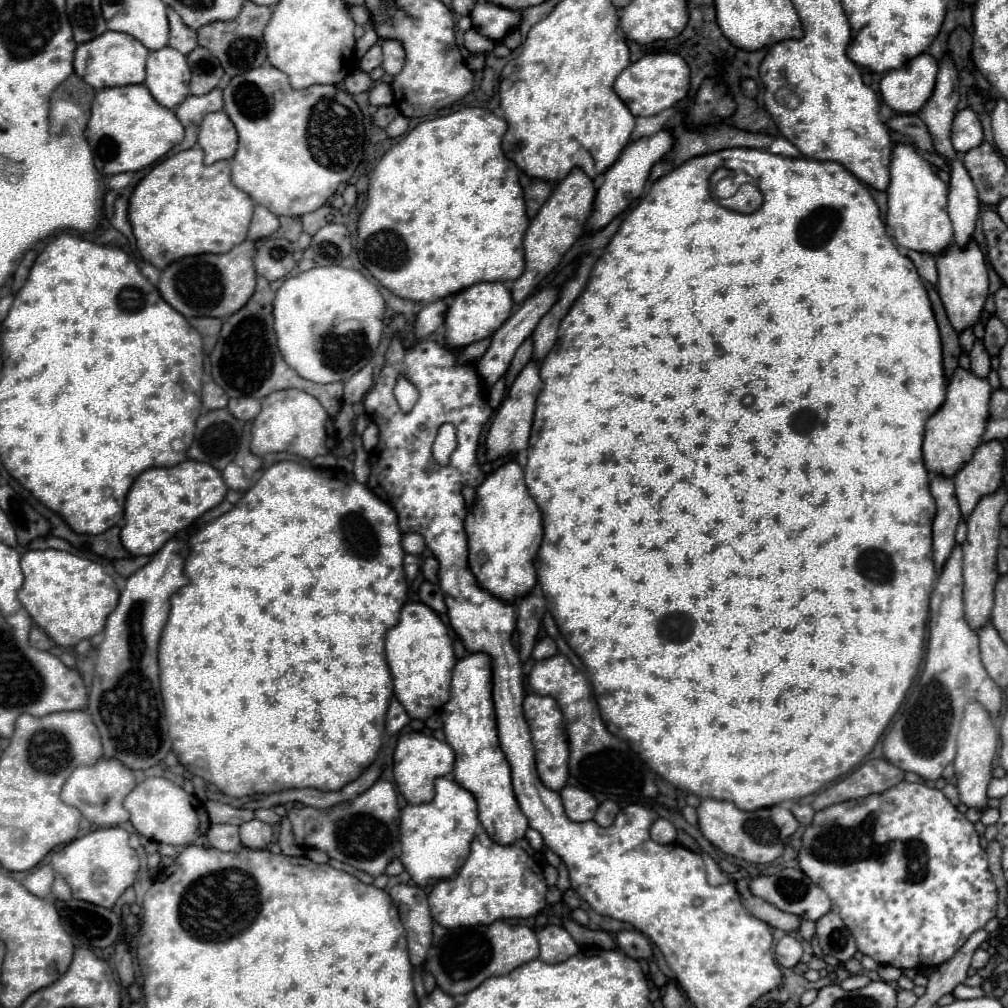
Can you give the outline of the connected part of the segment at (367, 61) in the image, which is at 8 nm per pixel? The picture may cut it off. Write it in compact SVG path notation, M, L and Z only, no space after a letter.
M376 43L376 45L372 45L372 47L368 49L368 53L358 61L358 67L360 67L362 71L370 73L372 69L380 67L380 63L382 63L382 49L380 49L380 45Z

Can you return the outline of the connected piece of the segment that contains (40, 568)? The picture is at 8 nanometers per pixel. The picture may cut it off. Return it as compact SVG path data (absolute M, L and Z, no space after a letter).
M36 549L22 555L20 567L24 573L24 585L18 591L18 599L34 623L40 625L56 645L74 647L82 639L102 633L110 611L118 605L114 577L104 565L68 551Z

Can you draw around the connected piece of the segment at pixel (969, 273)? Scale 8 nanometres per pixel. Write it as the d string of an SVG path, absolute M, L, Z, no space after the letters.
M970 241L966 249L952 245L946 249L946 253L936 257L936 267L938 267L938 293L954 331L962 333L964 329L974 327L980 321L980 313L984 311L984 303L989 293L988 266L984 253L974 241Z

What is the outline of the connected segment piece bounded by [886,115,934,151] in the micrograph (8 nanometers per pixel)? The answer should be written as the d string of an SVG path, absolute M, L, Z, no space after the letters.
M896 115L896 117L892 117L886 125L888 125L892 131L910 137L912 143L914 143L920 151L934 151L932 137L930 137L926 125L922 123L922 119L920 119L918 115Z

